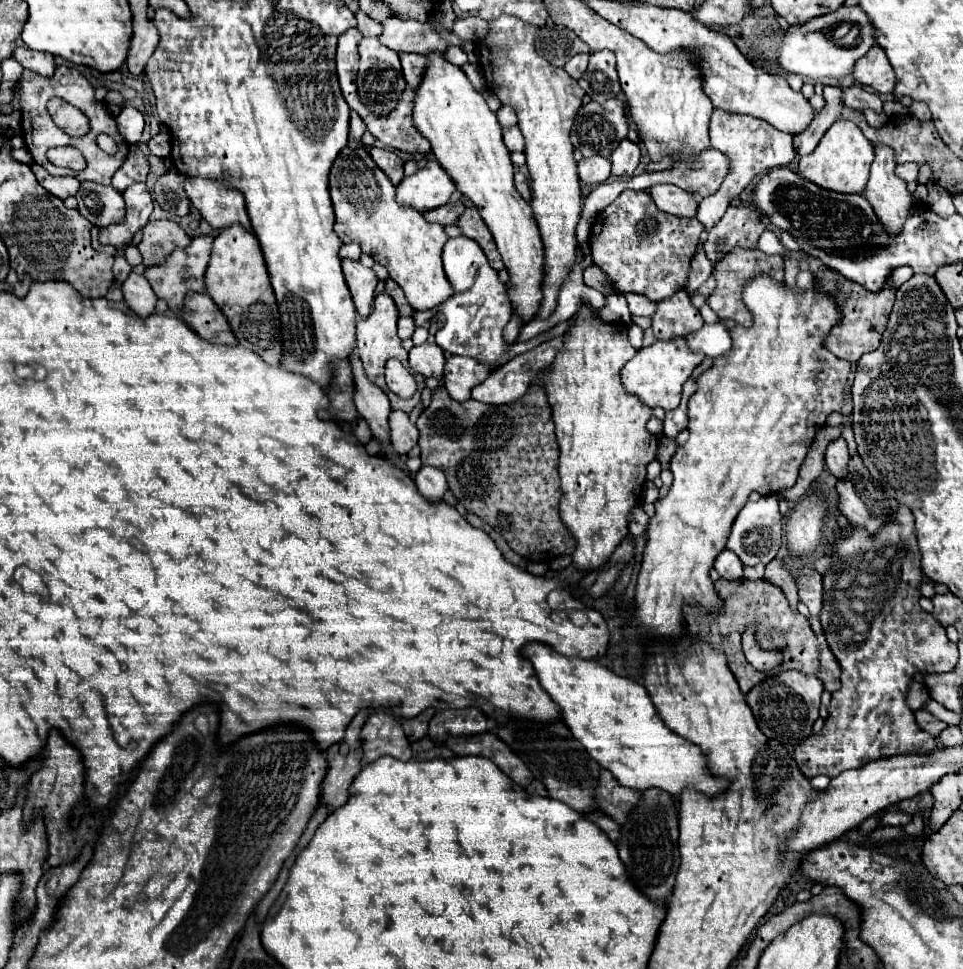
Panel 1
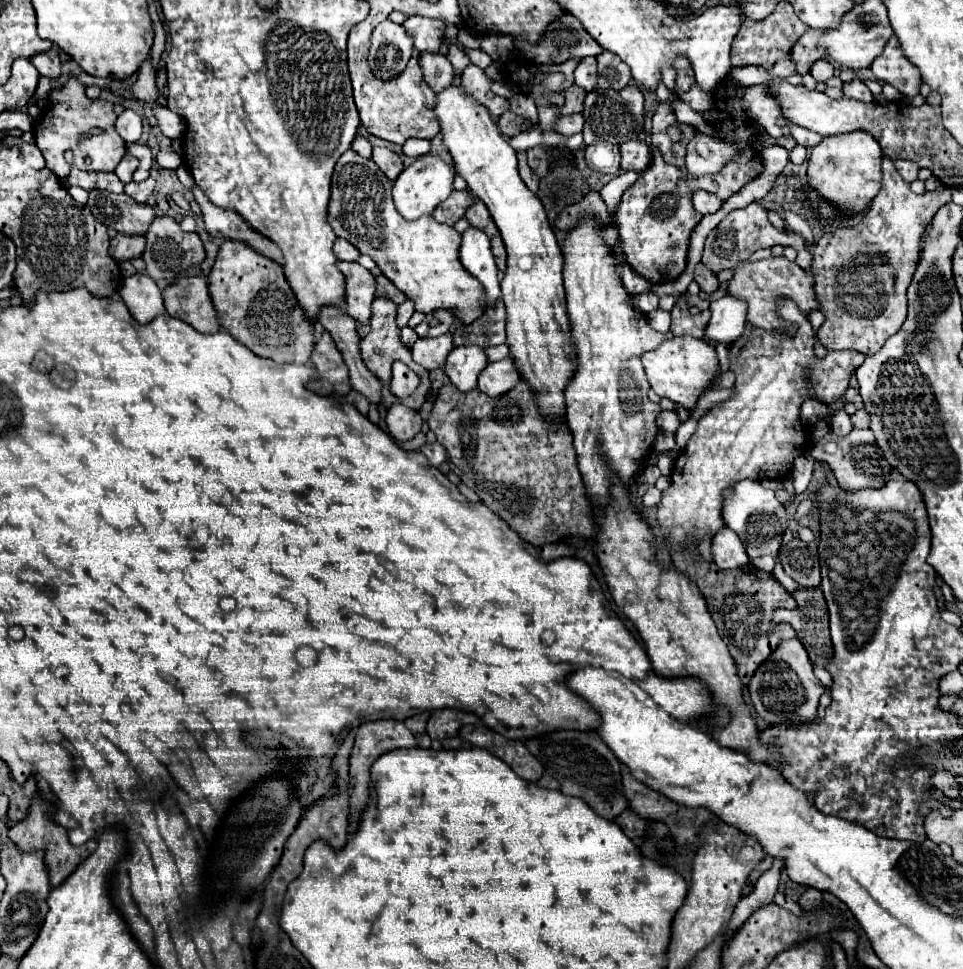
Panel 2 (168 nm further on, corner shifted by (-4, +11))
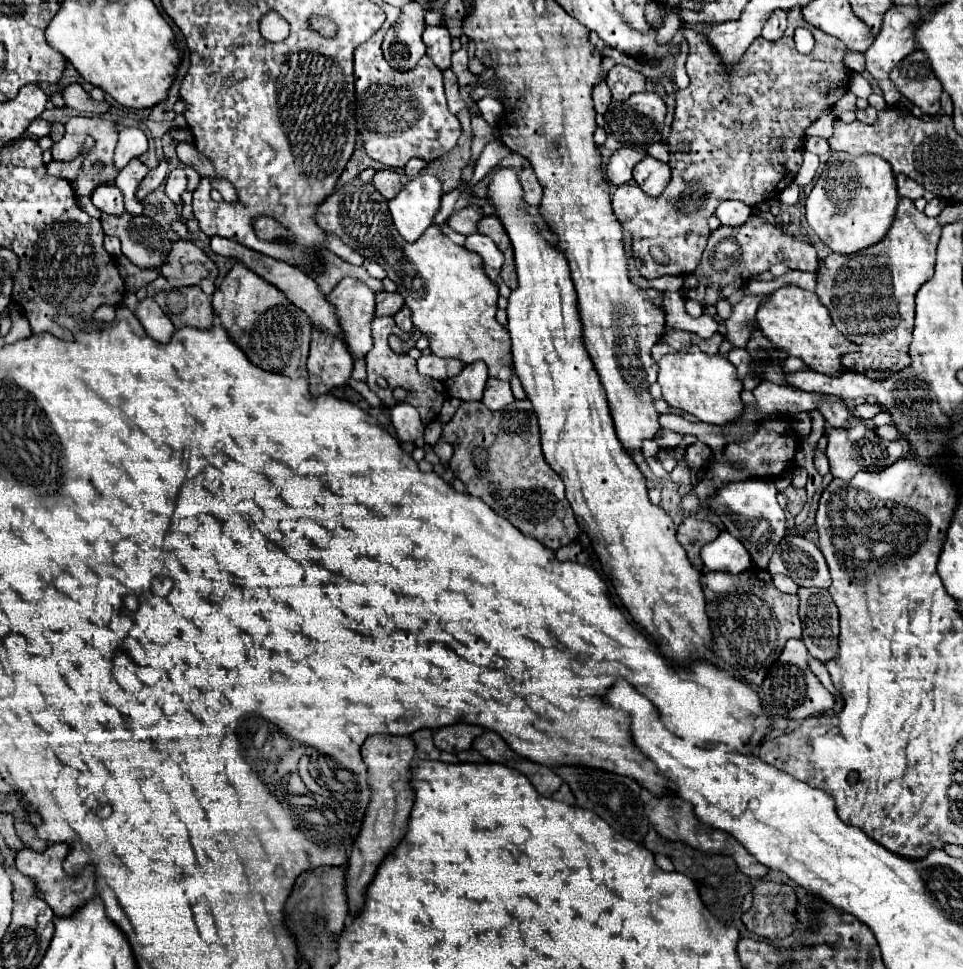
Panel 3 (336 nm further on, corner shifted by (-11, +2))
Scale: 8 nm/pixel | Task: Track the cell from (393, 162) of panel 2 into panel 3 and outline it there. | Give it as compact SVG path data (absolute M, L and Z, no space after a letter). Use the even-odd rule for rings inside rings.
M384 169L384 171L378 171L376 175L374 175L374 187L376 187L376 191L386 199L386 201L390 201L390 199L394 199L396 195L398 195L398 191L402 189L402 183L400 183L400 175L398 175L398 171L390 171L390 169Z

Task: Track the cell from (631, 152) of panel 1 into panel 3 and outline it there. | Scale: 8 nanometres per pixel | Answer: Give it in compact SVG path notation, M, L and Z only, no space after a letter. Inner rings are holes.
M648 155L634 167L634 179L648 197L660 197L670 181L670 167Z

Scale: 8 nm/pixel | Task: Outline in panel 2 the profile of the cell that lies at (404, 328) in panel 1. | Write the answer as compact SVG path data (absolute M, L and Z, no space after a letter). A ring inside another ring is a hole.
M407 300L407 302L403 302L399 308L397 308L397 324L403 328L403 326L407 326L407 322L409 322L409 318L411 318L411 314L415 312L415 308L413 308L413 302L411 300Z

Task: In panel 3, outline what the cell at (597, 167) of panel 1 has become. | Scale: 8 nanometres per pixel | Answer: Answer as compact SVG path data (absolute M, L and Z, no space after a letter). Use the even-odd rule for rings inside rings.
M620 149L616 151L608 165L606 165L606 177L612 185L622 185L622 183L628 183L632 179L632 167L636 163L640 163L648 153L644 149Z

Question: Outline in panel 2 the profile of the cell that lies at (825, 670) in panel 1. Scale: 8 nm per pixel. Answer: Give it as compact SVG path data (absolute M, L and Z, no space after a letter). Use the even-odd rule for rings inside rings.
M799 588L795 594L797 608L773 612L775 624L789 624L803 642L809 658L815 666L825 668L833 656L833 646L829 638L829 614L821 588Z

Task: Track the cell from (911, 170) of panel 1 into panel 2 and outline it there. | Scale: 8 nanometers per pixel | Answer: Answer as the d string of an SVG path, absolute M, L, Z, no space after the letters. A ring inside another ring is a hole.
M895 160L895 168L907 182L913 182L917 178L919 166L913 160Z

